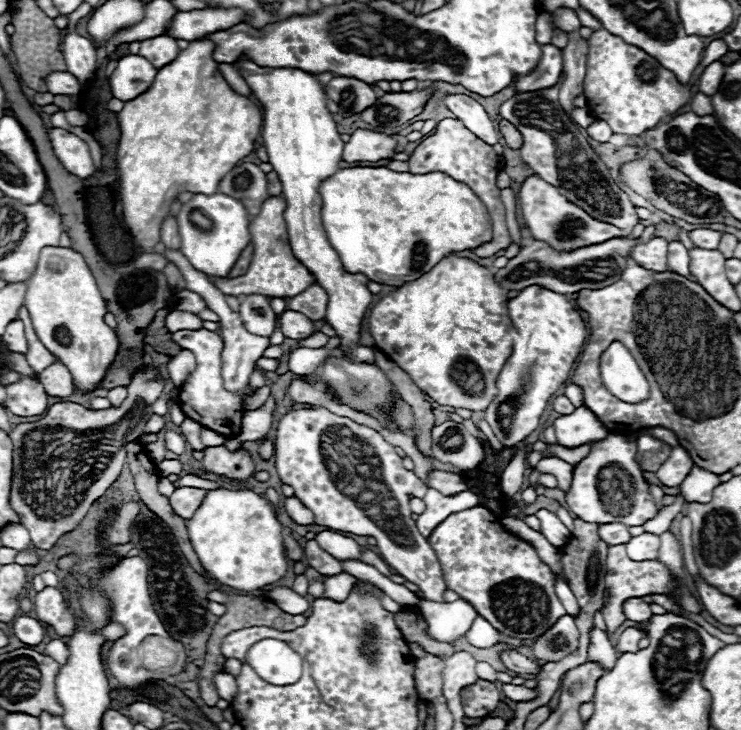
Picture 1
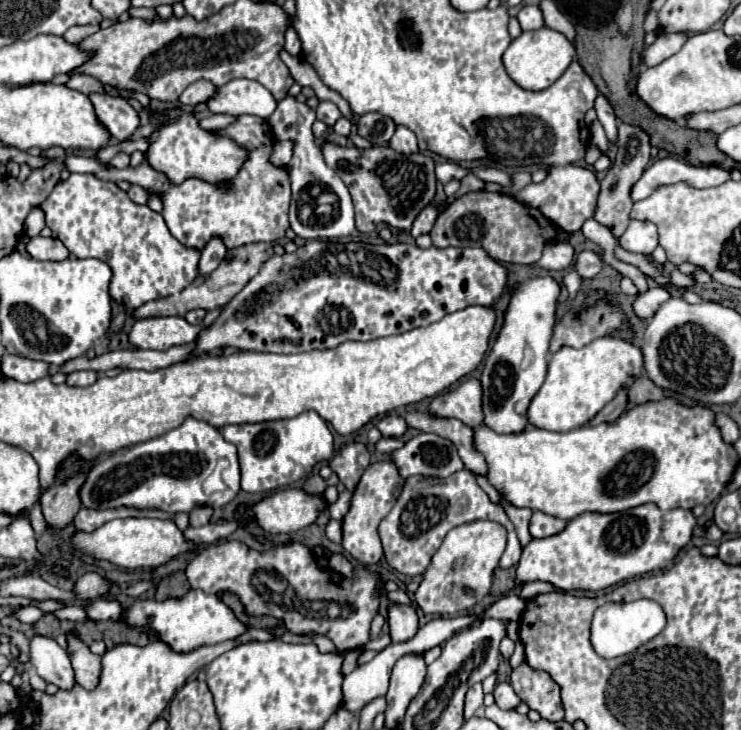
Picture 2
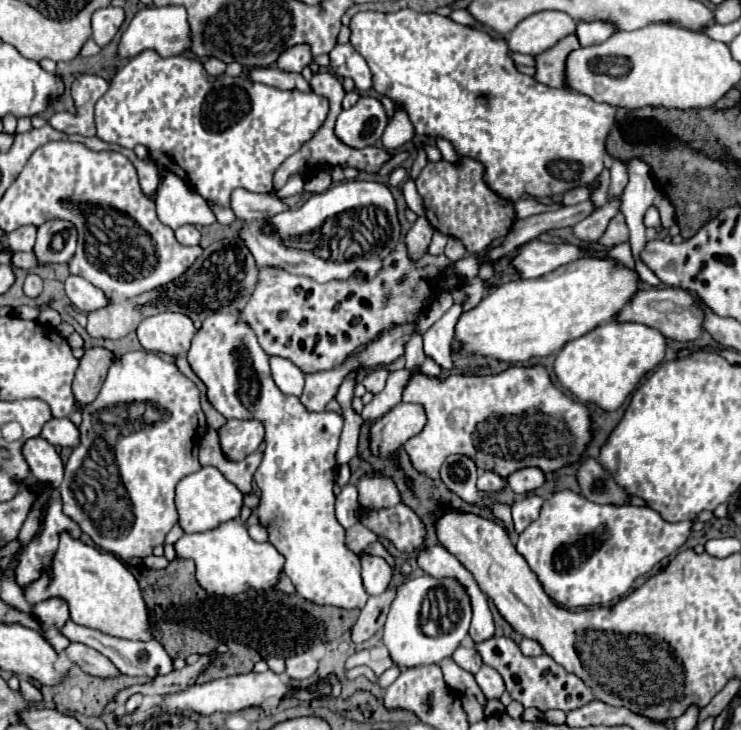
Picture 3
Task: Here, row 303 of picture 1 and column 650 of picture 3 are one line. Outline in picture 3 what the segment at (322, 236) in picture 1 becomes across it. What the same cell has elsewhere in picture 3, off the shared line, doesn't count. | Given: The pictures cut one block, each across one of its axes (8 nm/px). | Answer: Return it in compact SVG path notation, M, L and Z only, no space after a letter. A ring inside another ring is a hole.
M618 322L596 326L592 332L566 342L554 362L554 372L560 384L572 392L574 398L598 404L604 410L616 410L632 394L638 382L654 370L666 354L666 338L638 322Z

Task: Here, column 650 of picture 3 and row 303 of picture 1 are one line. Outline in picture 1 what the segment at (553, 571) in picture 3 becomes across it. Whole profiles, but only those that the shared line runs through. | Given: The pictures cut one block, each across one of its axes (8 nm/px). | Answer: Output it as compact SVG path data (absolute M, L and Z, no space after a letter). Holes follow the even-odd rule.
M528 286L512 298L508 302L508 314L518 338L512 346L512 356L498 376L498 394L484 410L484 420L504 448L516 446L538 428L550 396L568 380L588 332L586 322L564 294L540 286Z

